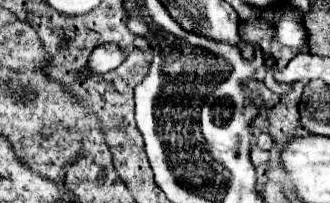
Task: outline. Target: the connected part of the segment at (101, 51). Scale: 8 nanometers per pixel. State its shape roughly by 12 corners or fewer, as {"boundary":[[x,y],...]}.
{"boundary":[[115,43],[99,45],[89,59],[93,73],[107,73],[125,61]]}

